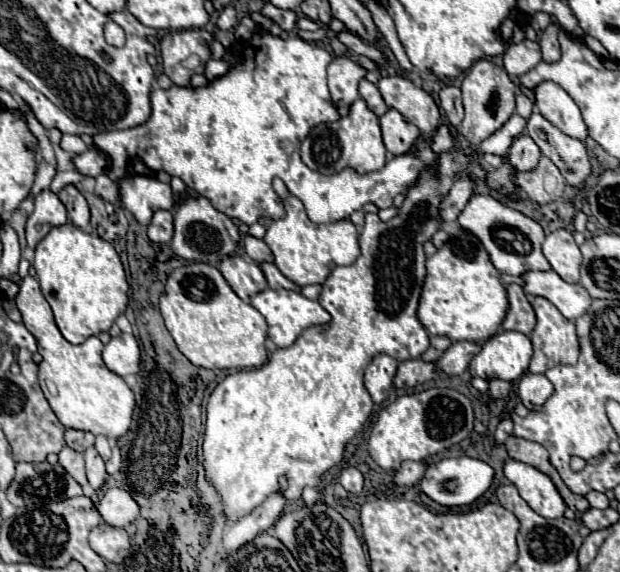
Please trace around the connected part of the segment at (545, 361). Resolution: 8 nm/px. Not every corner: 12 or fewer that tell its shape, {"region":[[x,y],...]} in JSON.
{"region":[[533,297],[535,353],[527,373],[575,365],[575,323],[543,297]]}

